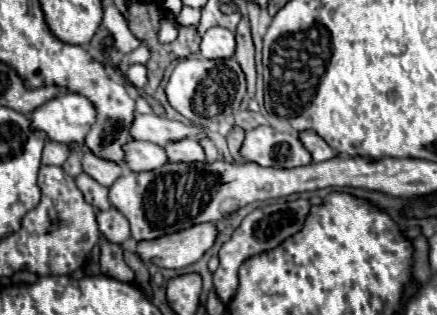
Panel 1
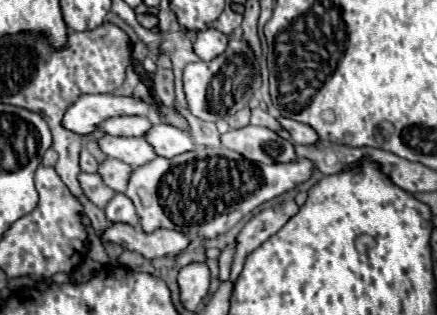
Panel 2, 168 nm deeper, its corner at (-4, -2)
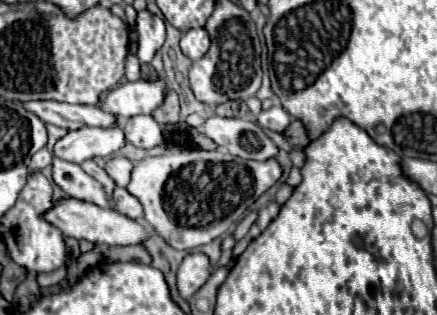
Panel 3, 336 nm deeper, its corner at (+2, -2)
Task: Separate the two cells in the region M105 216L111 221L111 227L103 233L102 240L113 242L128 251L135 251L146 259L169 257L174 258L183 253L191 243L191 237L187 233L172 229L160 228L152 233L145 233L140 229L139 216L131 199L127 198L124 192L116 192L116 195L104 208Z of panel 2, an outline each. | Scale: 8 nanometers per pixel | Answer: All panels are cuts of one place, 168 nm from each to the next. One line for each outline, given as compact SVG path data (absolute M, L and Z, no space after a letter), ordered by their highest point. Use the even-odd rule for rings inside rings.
M116 192L116 195L104 208L107 219L114 223L125 223L131 227L140 229L139 216L131 199L124 192Z
M114 223L103 233L102 240L113 242L128 251L135 251L146 259L174 258L183 253L191 243L187 233L160 228L152 233L131 227L125 223Z

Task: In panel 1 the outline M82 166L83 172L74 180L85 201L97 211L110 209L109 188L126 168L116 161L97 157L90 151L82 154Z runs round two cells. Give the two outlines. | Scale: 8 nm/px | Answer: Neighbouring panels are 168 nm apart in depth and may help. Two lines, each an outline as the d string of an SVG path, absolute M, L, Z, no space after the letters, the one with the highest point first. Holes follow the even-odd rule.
M90 151L82 154L82 166L83 172L93 177L97 183L108 188L112 187L113 183L115 183L126 170L124 165L116 161L97 157L97 155Z
M82 172L80 175L74 178L75 184L81 193L85 201L89 203L97 211L104 211L110 209L111 202L109 200L109 188L97 183L93 177Z

